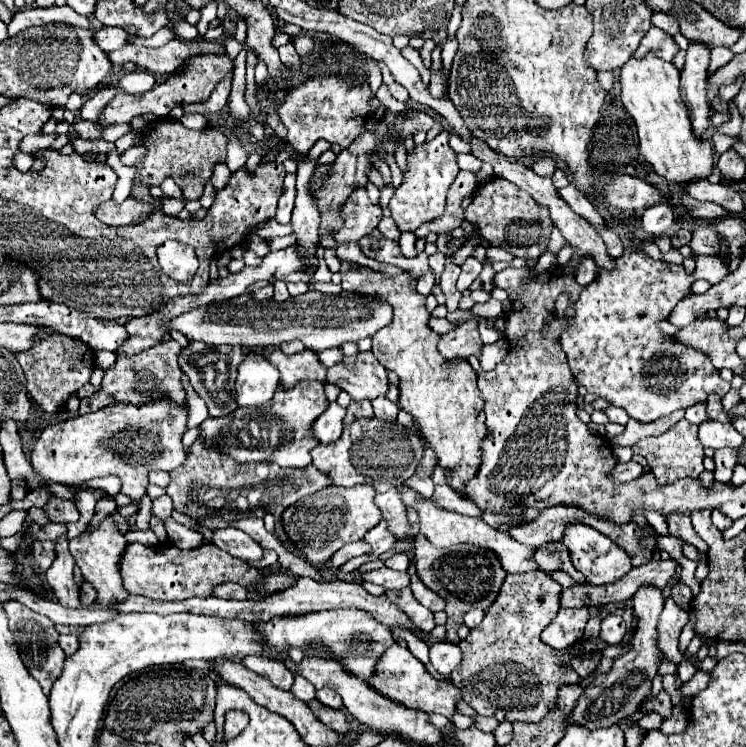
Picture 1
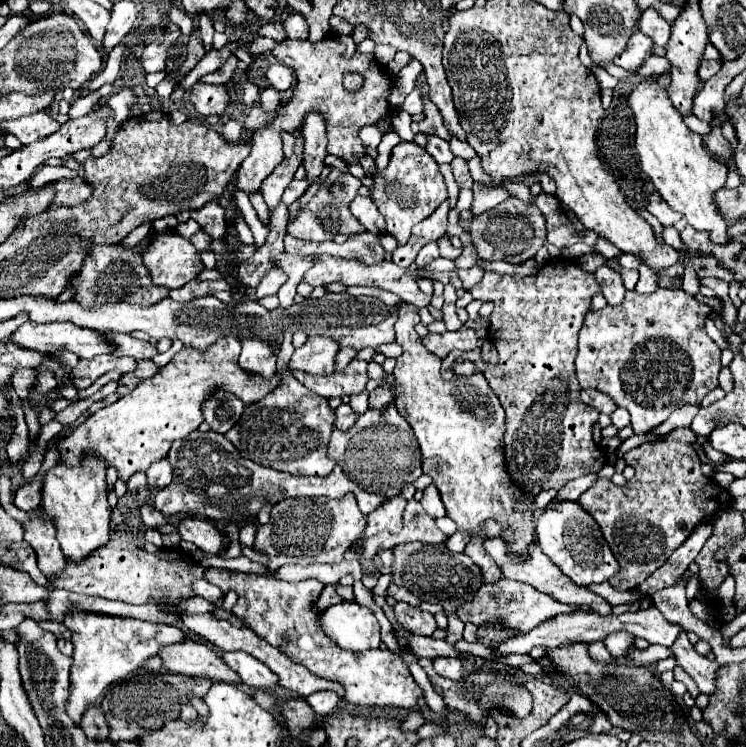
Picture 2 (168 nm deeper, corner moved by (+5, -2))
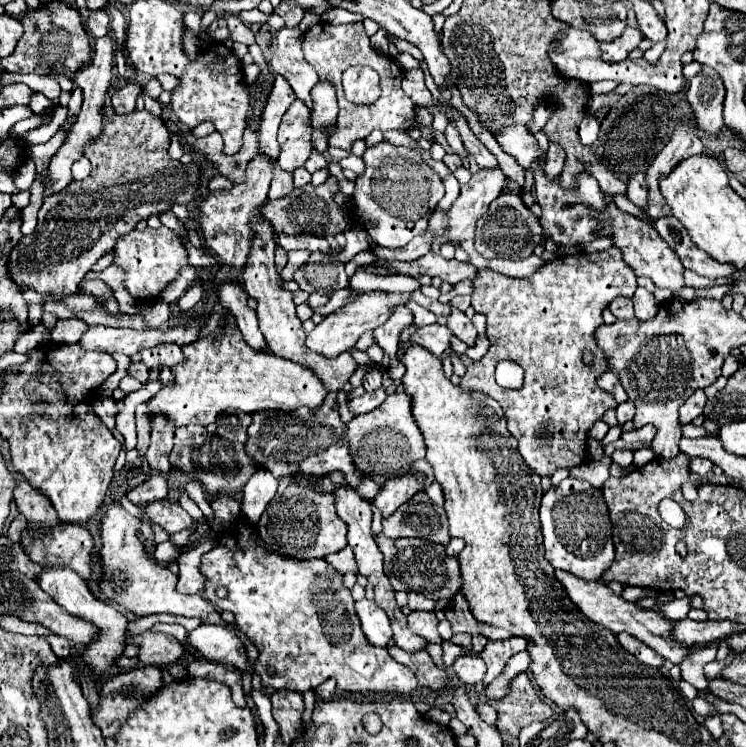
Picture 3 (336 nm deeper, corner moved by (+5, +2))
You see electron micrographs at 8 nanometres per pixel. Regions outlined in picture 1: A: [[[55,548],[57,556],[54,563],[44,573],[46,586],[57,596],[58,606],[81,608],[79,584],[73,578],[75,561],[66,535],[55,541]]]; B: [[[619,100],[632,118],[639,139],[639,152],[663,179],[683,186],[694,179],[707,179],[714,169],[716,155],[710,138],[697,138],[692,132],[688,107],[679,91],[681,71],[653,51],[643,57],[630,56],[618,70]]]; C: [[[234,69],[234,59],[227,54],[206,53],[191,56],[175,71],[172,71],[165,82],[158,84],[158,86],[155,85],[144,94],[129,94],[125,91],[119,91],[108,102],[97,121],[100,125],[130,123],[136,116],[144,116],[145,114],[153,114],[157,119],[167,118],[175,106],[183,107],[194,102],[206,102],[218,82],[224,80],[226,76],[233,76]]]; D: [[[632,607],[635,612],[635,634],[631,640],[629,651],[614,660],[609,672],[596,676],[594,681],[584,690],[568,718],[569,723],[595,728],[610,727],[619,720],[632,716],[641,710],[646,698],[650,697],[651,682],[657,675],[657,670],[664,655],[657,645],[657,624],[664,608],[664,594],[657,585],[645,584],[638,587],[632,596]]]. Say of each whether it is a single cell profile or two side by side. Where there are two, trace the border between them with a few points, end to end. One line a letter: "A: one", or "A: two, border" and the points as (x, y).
A: one
B: one
C: one
D: one

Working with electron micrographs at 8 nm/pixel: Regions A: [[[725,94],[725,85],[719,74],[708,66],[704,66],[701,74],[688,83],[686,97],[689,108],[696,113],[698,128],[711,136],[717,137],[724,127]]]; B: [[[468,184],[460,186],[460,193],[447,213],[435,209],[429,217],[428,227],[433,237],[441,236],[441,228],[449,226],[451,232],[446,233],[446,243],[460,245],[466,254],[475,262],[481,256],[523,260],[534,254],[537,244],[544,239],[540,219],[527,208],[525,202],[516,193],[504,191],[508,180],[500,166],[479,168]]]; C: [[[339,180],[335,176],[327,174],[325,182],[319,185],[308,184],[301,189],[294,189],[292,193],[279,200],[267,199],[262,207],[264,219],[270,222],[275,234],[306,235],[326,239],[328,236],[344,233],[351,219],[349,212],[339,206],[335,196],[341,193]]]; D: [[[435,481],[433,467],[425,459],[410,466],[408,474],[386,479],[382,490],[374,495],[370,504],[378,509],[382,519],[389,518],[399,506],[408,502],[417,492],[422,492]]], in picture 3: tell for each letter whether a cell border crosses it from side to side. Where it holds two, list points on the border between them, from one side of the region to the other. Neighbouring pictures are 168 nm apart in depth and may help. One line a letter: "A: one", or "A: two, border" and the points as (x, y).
A: one
B: two, border (503, 190), (475, 224), (473, 245), (479, 253)
C: one
D: one

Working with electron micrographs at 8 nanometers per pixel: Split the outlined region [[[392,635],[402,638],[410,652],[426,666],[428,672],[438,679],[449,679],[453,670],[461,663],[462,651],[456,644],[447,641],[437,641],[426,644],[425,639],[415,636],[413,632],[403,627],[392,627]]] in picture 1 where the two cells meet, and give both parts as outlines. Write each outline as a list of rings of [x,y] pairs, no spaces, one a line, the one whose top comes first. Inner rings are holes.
[[[392,627],[391,632],[392,635],[394,634],[394,636],[398,636],[398,638],[402,638],[402,640],[406,642],[410,652],[426,666],[428,672],[430,672],[434,678],[443,679],[442,675],[436,672],[434,667],[431,667],[431,662],[429,660],[429,646],[426,644],[425,639],[415,636],[413,632],[407,631],[407,629],[403,627]]]
[[[437,641],[429,646],[429,660],[431,667],[442,675],[443,679],[449,679],[453,670],[461,663],[462,651],[456,644],[447,641]]]

